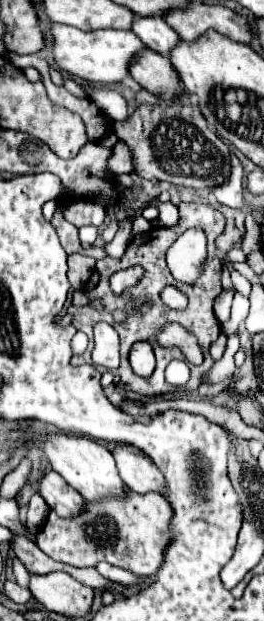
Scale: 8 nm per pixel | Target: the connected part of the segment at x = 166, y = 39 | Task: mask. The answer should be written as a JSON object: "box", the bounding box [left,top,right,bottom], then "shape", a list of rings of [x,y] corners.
{"box":[130,16,180,54],"shape":[[[136,16],[130,30],[144,42],[146,48],[160,54],[168,54],[180,40],[180,36],[176,36],[176,32],[160,16]]]}

